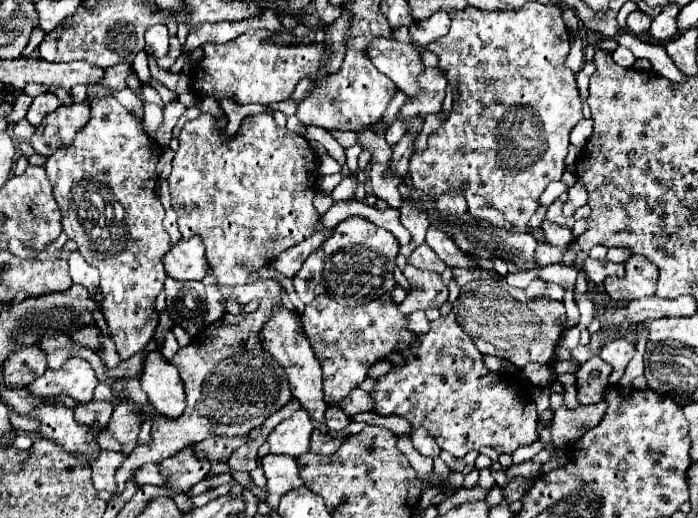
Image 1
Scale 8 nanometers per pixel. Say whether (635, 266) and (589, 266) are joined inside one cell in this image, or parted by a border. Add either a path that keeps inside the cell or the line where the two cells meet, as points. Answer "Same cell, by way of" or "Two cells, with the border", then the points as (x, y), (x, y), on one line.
Two cells, with the border (601, 288), (603, 286), (603, 282), (607, 280), (609, 276), (624, 276), (625, 263)

